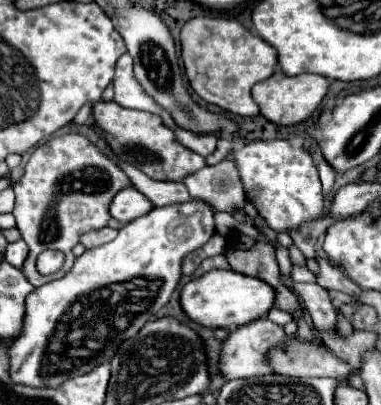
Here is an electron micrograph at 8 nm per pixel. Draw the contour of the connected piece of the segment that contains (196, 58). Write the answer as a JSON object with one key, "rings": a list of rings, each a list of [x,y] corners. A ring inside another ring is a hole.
{"rings":[[[197,16],[181,28],[181,58],[191,88],[209,104],[215,104],[237,116],[255,116],[259,106],[251,96],[251,88],[267,80],[277,66],[277,52],[257,34],[249,32],[233,18]]]}

